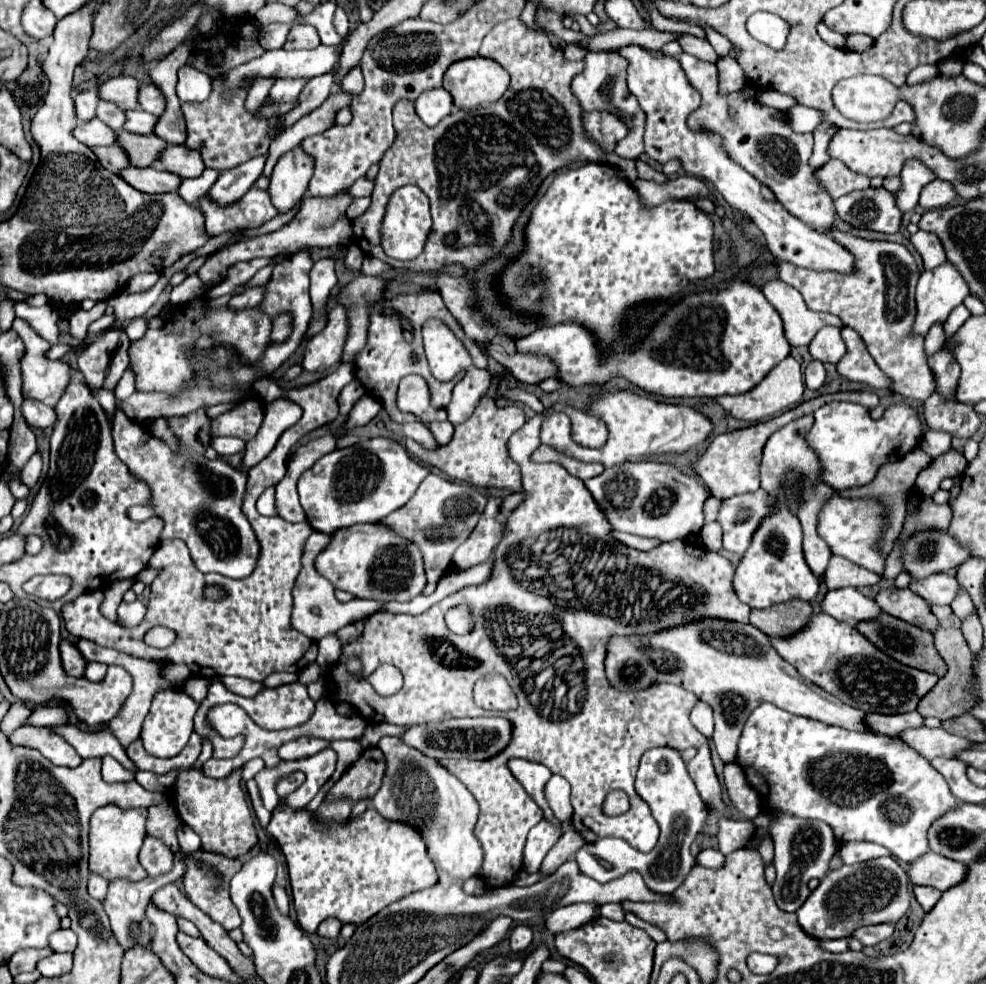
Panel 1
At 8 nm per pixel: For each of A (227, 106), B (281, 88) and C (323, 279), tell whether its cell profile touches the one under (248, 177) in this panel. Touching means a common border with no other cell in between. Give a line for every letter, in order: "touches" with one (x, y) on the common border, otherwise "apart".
A: touches (243, 162)
B: apart
C: apart

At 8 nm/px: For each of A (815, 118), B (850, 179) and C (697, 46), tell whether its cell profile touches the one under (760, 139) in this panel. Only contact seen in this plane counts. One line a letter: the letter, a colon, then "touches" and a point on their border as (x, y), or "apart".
A: touches (793, 128)
B: touches (823, 185)
C: touches (699, 58)

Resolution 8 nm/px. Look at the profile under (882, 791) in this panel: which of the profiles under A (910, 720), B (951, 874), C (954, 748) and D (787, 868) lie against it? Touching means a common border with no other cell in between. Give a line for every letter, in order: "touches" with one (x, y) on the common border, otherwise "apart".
A: touches (884, 735)
B: touches (920, 857)
C: touches (917, 752)
D: touches (816, 819)

